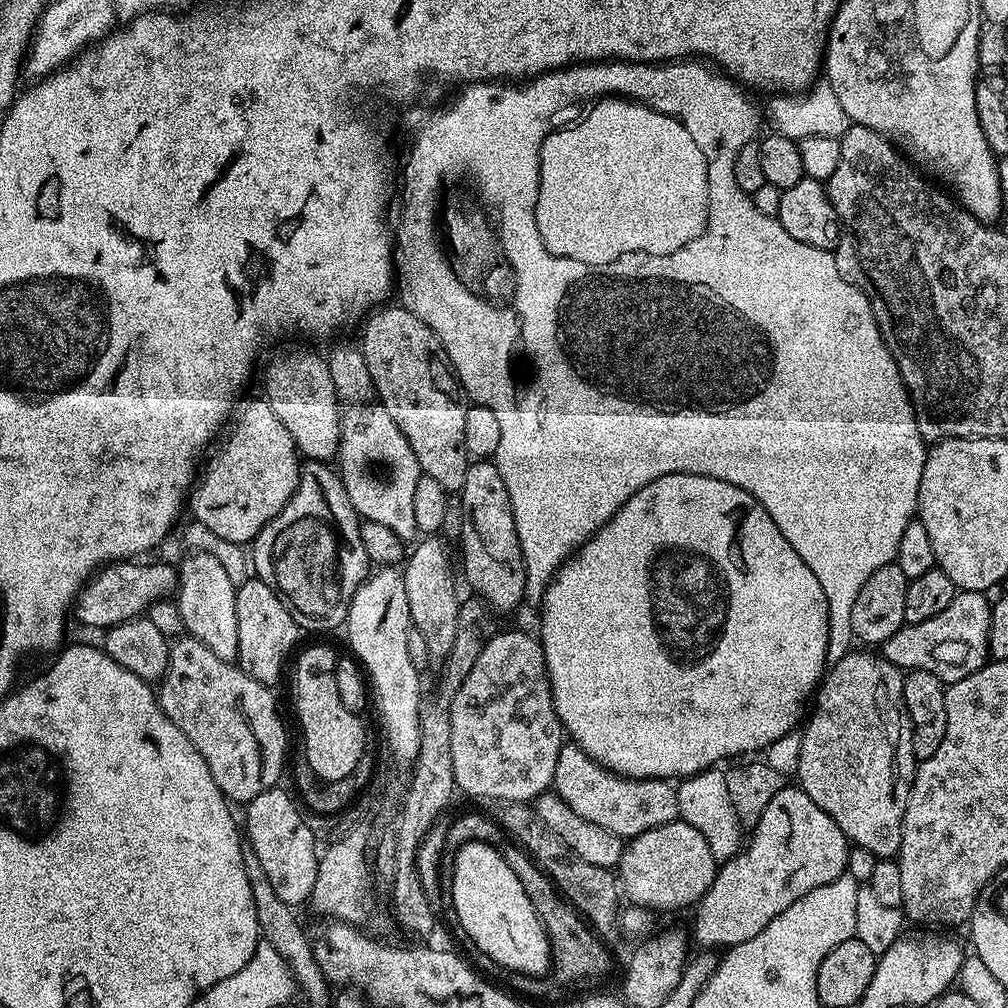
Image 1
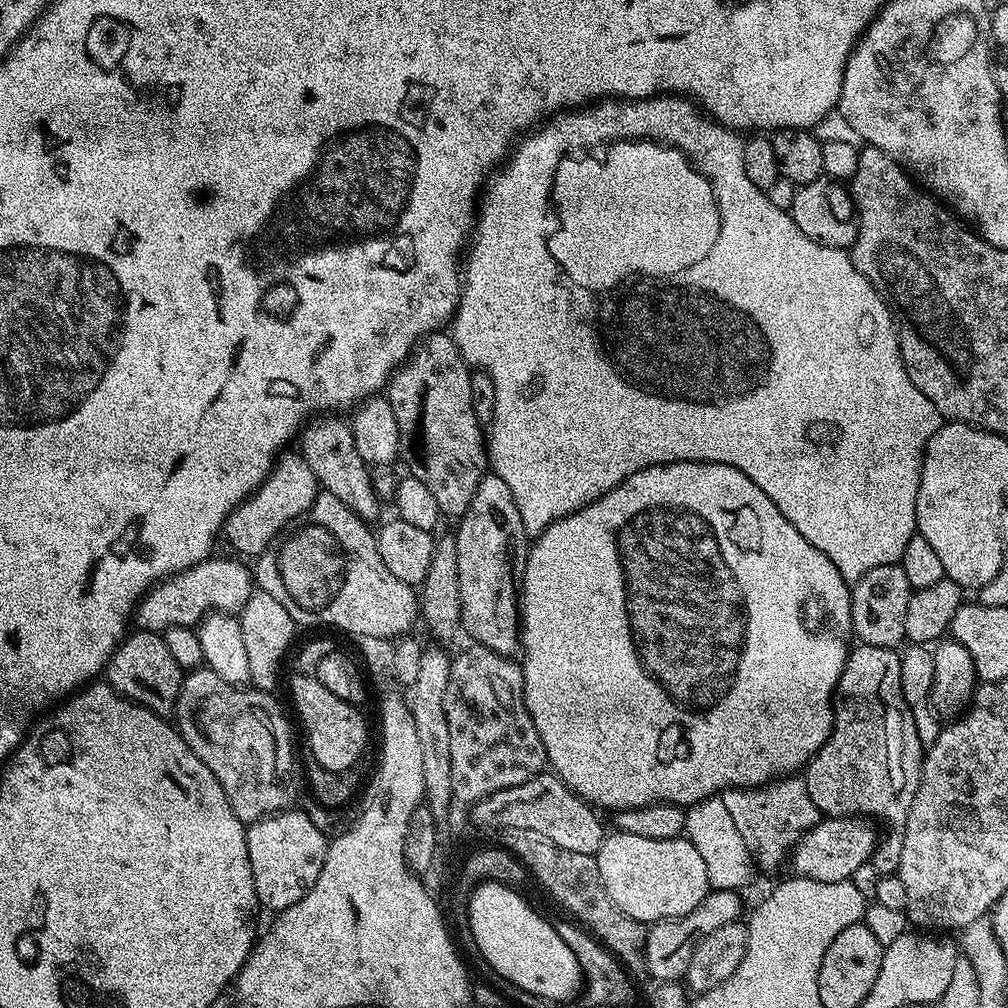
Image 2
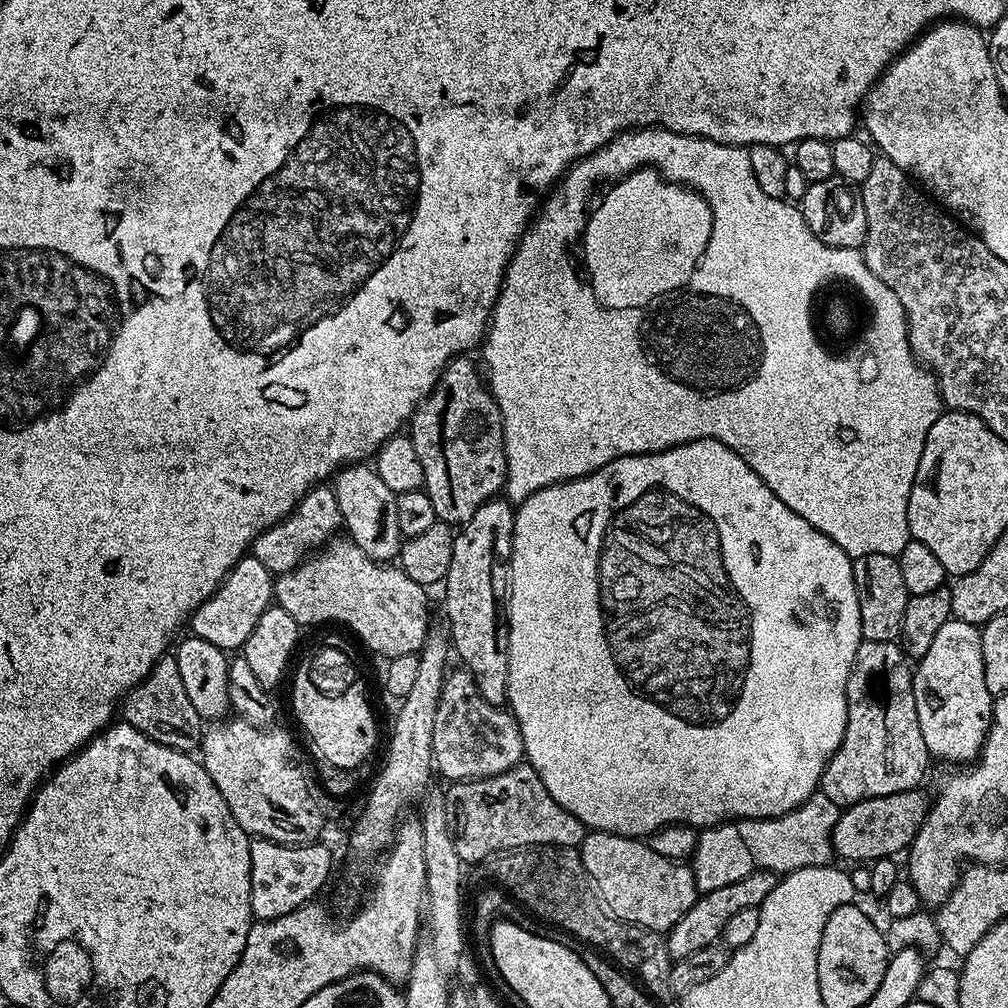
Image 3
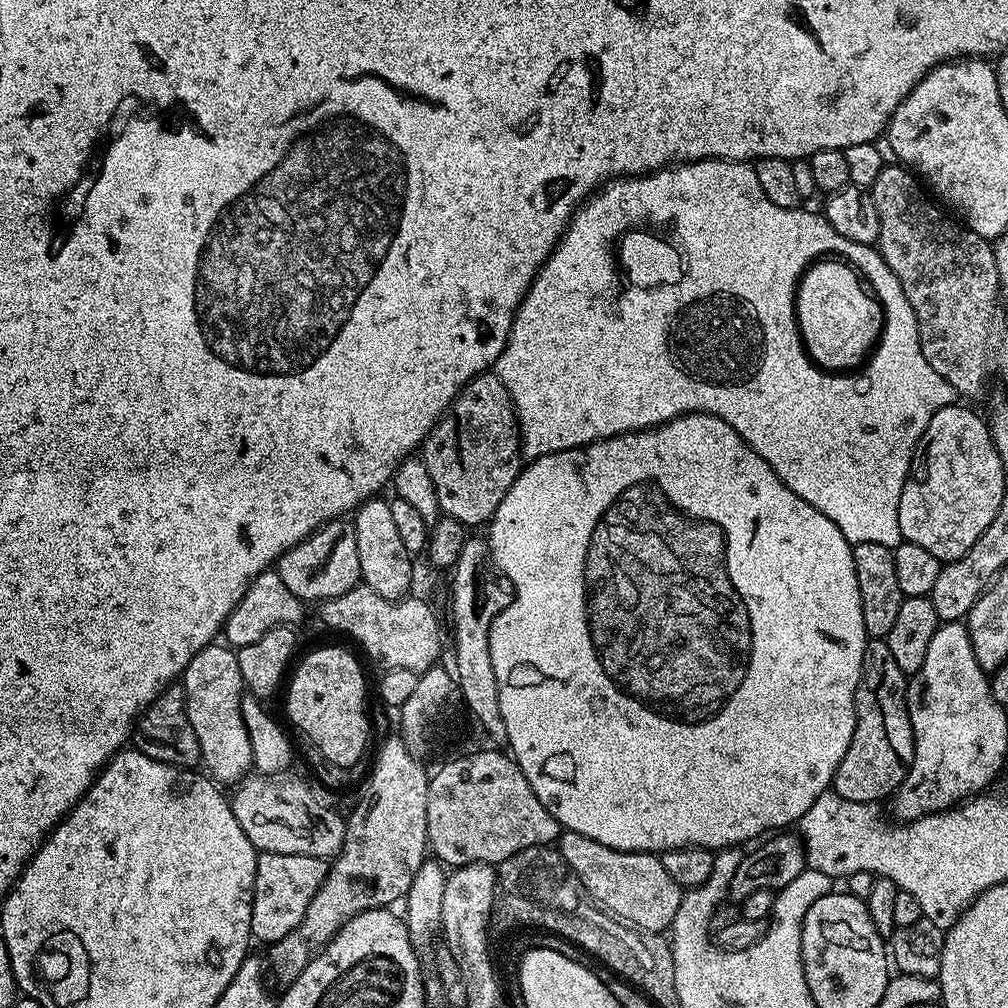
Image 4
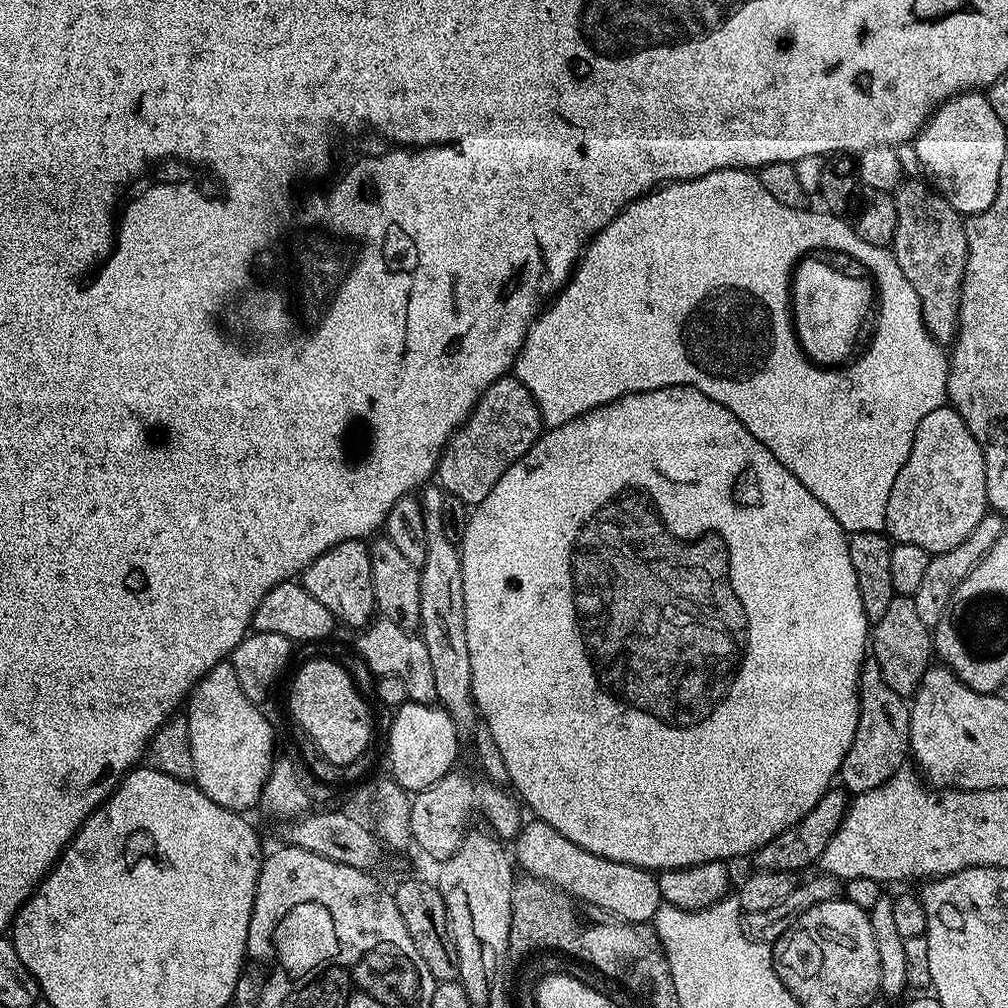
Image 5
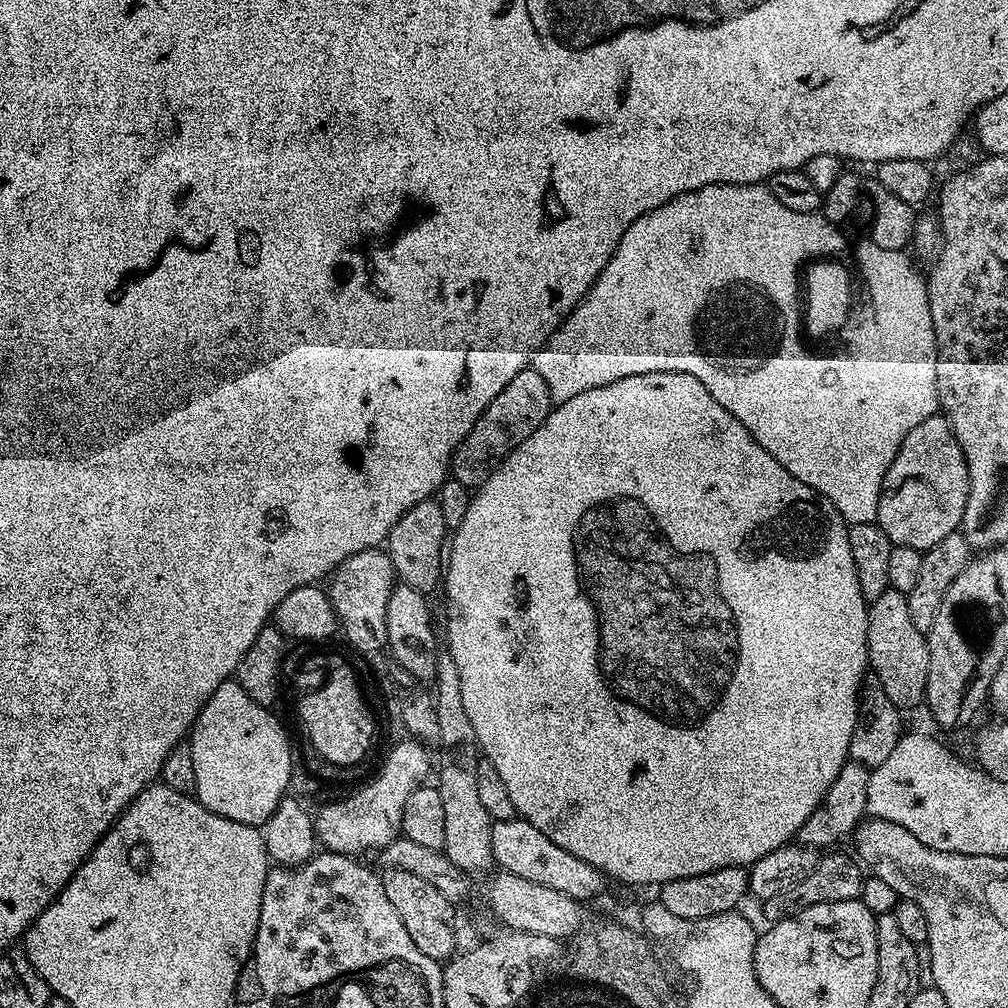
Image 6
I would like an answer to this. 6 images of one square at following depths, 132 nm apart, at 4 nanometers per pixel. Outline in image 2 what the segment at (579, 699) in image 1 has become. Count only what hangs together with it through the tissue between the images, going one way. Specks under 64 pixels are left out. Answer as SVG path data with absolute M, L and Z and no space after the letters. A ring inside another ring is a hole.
M698 460L674 462L673 464L655 464L649 468L638 470L627 476L617 488L611 488L605 496L599 496L592 504L579 508L574 514L564 516L561 520L548 525L548 529L531 541L527 549L528 561L522 564L522 591L519 593L520 601L520 642L522 645L522 667L524 669L524 705L542 738L542 746L548 755L548 764L551 771L556 773L561 782L576 796L582 797L586 803L597 809L612 808L623 810L625 808L644 808L648 804L678 804L691 806L700 800L715 796L726 788L758 788L771 784L774 780L799 773L808 761L819 752L832 733L832 709L834 707L834 693L836 684L844 669L844 663L850 651L850 633L852 631L852 593L849 581L842 578L838 566L822 554L794 526L784 517L782 510L742 474L734 466L725 464L702 464Z

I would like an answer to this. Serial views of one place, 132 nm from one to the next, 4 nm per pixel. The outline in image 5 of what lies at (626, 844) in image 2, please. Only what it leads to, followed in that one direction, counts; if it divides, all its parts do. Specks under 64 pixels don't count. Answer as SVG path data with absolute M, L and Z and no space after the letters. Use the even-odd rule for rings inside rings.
M532 818L529 821L514 838L514 860L521 873L544 880L581 904L599 908L618 920L627 920L629 924L644 926L656 917L662 901L656 876L649 869L590 854L590 850L574 846L570 838L562 838L562 834L545 820Z

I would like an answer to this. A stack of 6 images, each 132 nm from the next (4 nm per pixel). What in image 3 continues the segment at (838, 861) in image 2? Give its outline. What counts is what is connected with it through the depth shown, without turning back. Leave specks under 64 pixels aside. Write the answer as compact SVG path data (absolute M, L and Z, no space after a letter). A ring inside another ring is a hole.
M923 791L899 792L889 796L875 796L845 807L832 828L832 851L837 857L852 862L873 862L899 857L912 845L916 832L924 825L930 807Z

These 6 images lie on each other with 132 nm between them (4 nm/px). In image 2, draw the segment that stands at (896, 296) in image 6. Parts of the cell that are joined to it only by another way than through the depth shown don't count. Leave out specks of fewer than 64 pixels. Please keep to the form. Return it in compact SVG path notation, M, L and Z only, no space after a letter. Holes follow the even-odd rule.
M661 94L647 100L605 98L595 101L591 106L585 106L579 110L565 110L551 117L550 122L537 127L515 145L506 163L487 181L483 189L478 219L474 224L474 239L467 249L466 259L462 264L460 304L450 324L450 335L455 340L460 353L463 354L465 362L473 369L485 368L489 378L492 379L492 432L490 428L490 435L486 440L488 462L494 475L502 478L506 486L510 486L510 494L514 494L514 506L518 506L518 514L522 514L522 526L529 537L539 536L554 521L561 520L564 516L574 514L579 508L594 503L599 496L605 496L611 488L617 488L627 476L638 470L655 464L698 460L702 464L725 464L742 470L742 474L746 474L746 478L750 478L750 482L754 482L754 486L758 486L758 490L762 490L762 494L766 494L766 498L770 498L770 502L774 502L774 506L782 510L782 514L794 526L794 530L798 530L798 534L802 534L802 538L806 538L810 546L822 550L822 554L826 554L826 558L830 558L830 562L838 566L844 580L855 582L861 580L870 570L874 570L874 566L899 564L902 550L906 550L906 542L910 542L910 538L917 535L916 503L920 485L920 467L924 465L924 448L928 440L940 428L942 417L940 411L934 406L934 402L930 402L930 398L926 398L926 394L922 394L922 390L918 390L918 386L910 382L910 374L906 374L906 366L902 362L900 353L900 339L896 336L894 313L879 290L858 271L851 255L845 249L822 246L806 238L806 234L802 234L802 230L798 230L798 226L793 222L792 213L778 210L778 206L770 202L767 191L754 186L754 182L746 178L746 166L742 166L740 153L742 144L739 139L737 141L736 139L738 136L735 131L723 126L713 127L709 117L701 114L699 107L691 99L681 98L676 94ZM611 140L624 141L614 145L601 160L596 156L588 156L585 160L580 156L572 156L575 152L584 152L587 148L608 144ZM679 150L685 152L696 163L697 169Z

